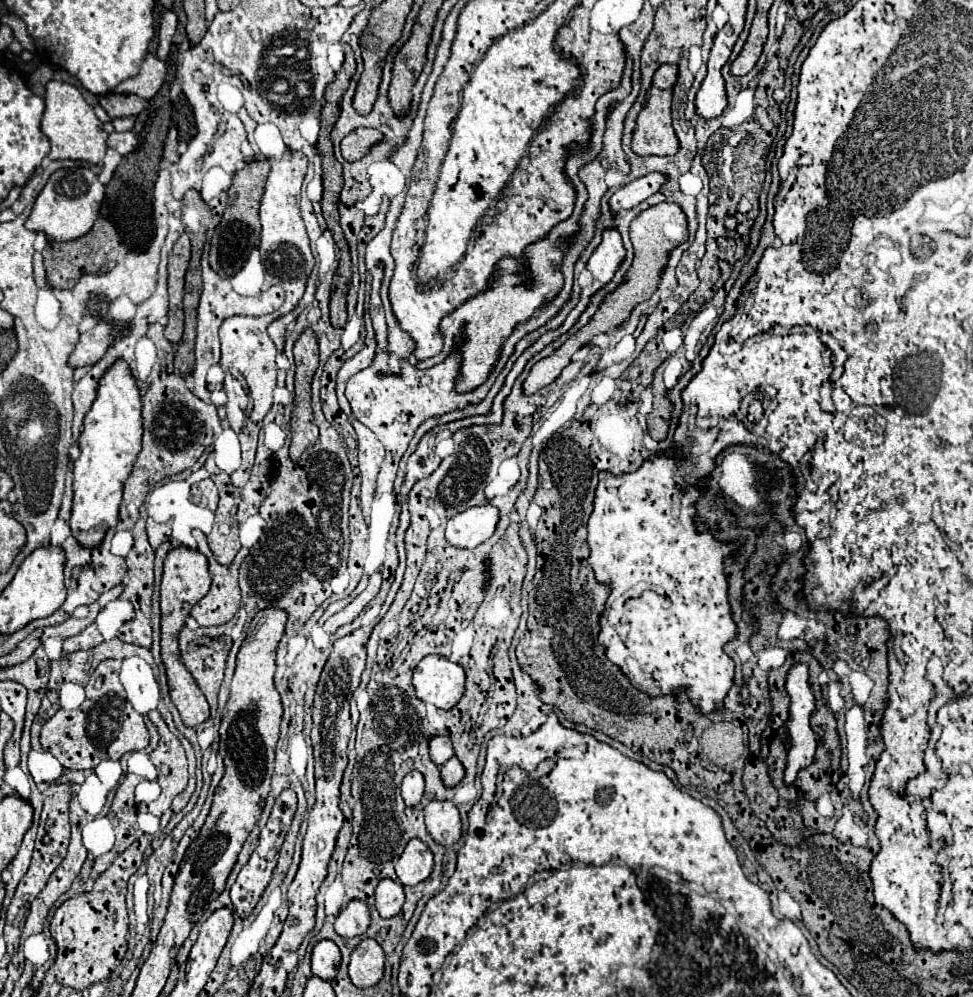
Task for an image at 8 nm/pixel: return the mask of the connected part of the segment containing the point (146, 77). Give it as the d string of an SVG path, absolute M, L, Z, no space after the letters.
M147 54L147 58L143 60L141 64L141 70L137 76L129 78L127 80L127 86L125 84L119 84L113 92L131 92L131 94L137 94L145 100L151 100L161 84L165 82L165 76L167 76L167 70L165 70L165 62L159 60L155 54Z

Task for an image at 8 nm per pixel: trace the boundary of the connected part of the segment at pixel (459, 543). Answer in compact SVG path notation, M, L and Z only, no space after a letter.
M491 504L471 506L447 522L445 538L455 548L477 548L489 540L499 522L499 508Z

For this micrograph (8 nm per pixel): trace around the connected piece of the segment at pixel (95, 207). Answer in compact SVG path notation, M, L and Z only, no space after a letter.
M77 166L69 170L57 170L51 174L45 188L37 196L31 216L25 222L25 228L43 232L47 234L47 238L63 240L63 242L85 236L93 228L103 196L105 196L105 186L99 182L99 178L89 168Z

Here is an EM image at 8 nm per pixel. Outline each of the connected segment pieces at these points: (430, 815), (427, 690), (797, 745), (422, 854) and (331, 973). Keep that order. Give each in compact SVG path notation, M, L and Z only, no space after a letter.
M433 800L425 806L427 832L441 846L451 846L461 838L461 816L453 802Z
M439 654L425 656L413 672L413 686L415 686L415 696L419 700L433 704L441 710L451 710L465 692L465 668L461 664L449 662L449 658L439 656Z
M795 662L791 666L791 670L787 674L785 688L787 688L787 694L789 694L791 702L789 702L789 718L783 724L783 728L787 732L787 740L789 740L787 766L785 766L785 772L783 772L783 782L787 786L793 786L793 782L797 780L799 770L803 770L803 768L807 768L807 766L813 764L817 744L821 742L821 736L815 734L813 728L811 728L811 714L815 712L815 696L813 696L811 686L809 686L809 666L805 662Z
M419 838L409 840L395 866L395 872L403 886L417 886L433 872L433 852Z
M323 940L315 944L313 954L311 954L311 968L315 976L323 980L333 980L339 970L339 962L341 962L341 952L335 942Z

